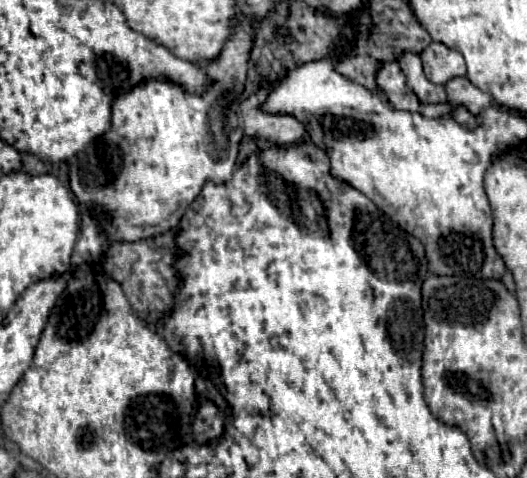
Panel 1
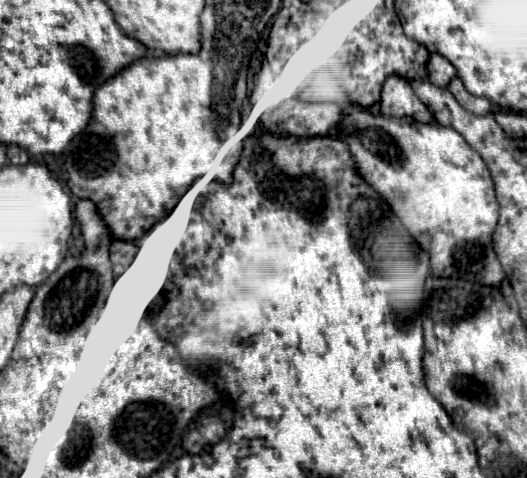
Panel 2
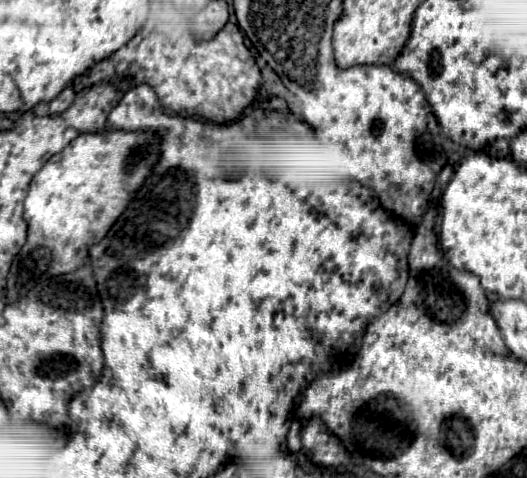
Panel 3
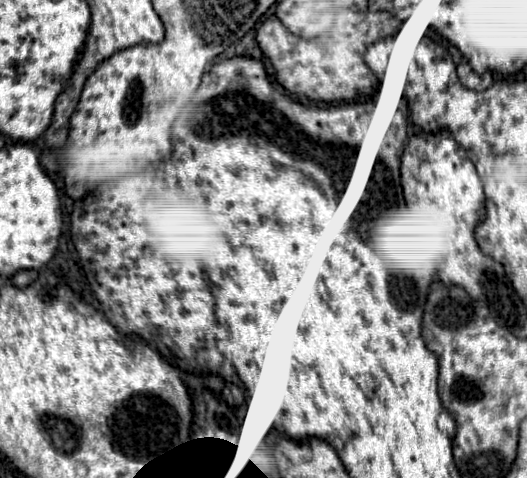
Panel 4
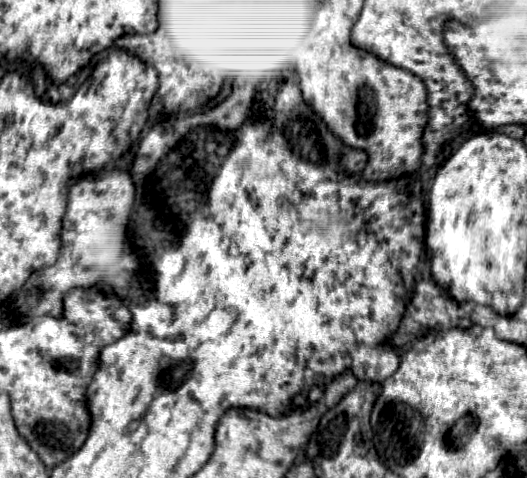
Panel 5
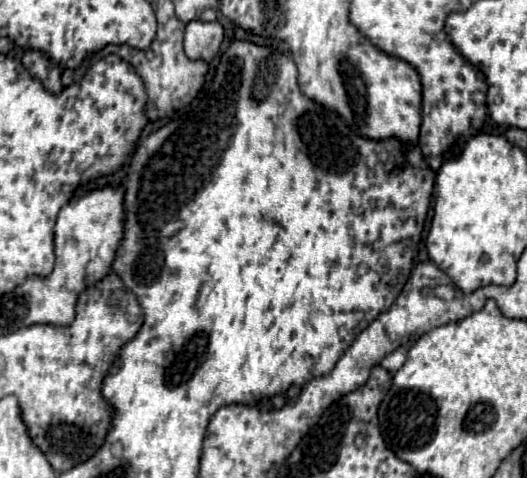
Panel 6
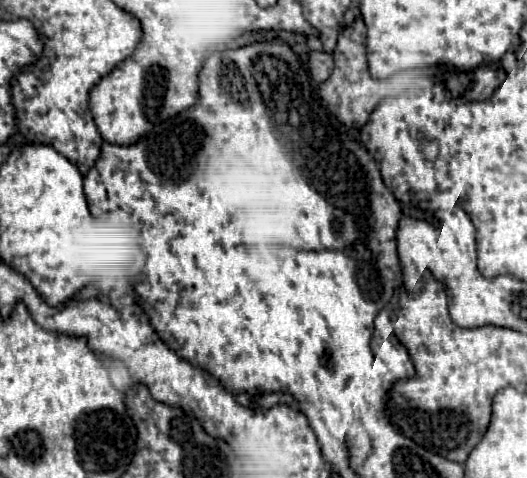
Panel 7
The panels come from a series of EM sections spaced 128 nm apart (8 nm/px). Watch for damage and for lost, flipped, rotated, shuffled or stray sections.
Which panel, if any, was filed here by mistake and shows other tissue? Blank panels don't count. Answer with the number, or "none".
none

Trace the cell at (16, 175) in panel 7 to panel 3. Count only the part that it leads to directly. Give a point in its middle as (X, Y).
(488, 224)

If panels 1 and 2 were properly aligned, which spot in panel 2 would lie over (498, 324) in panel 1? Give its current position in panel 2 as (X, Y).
(500, 325)

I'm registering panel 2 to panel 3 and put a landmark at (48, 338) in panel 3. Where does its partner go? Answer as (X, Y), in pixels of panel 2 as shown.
(469, 353)

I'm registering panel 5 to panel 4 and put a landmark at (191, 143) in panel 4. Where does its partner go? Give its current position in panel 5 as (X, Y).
(303, 165)

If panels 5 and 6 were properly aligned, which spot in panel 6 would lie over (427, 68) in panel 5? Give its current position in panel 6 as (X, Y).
(418, 59)

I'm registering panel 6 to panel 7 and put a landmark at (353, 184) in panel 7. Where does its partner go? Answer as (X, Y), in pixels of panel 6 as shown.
(165, 170)

